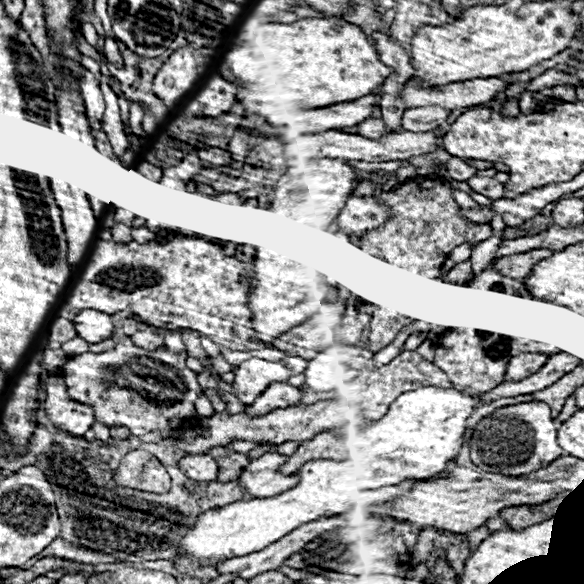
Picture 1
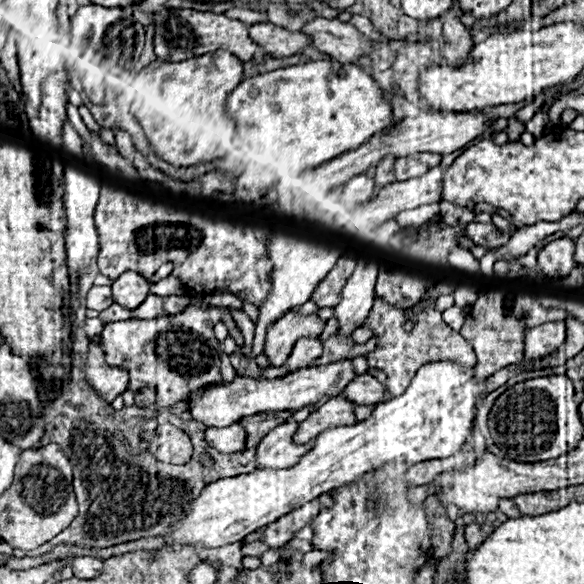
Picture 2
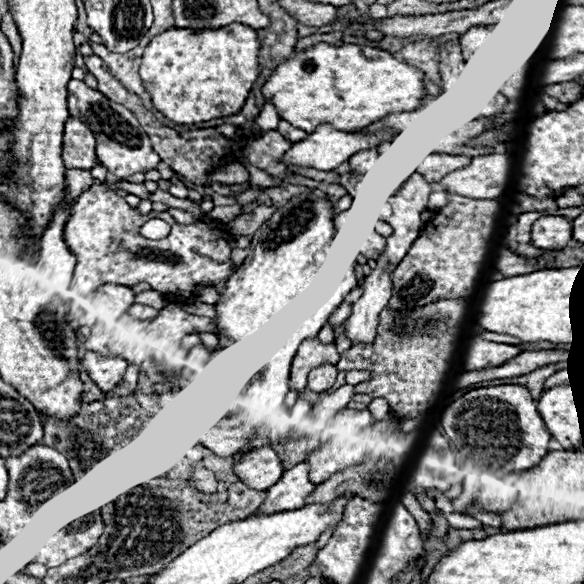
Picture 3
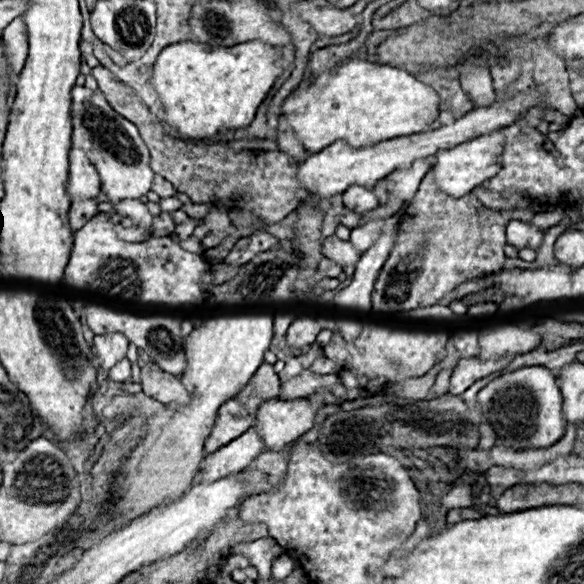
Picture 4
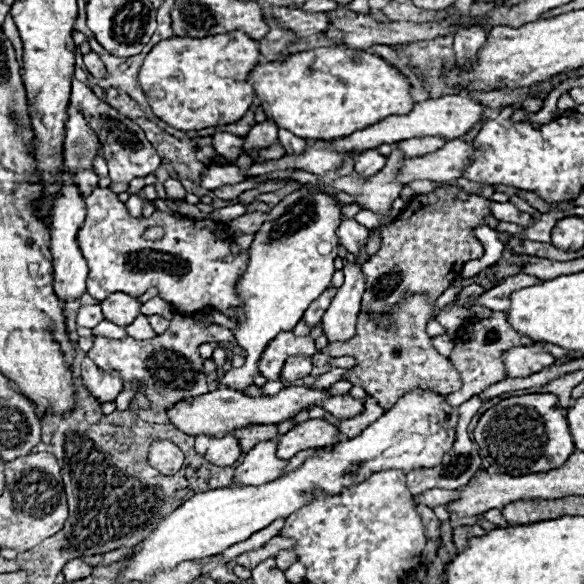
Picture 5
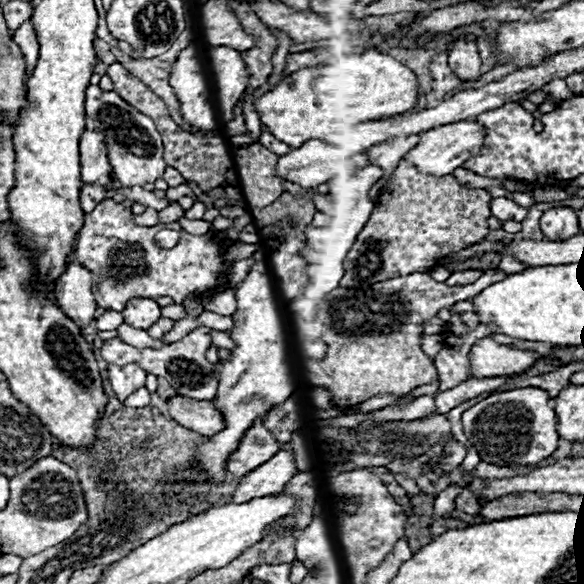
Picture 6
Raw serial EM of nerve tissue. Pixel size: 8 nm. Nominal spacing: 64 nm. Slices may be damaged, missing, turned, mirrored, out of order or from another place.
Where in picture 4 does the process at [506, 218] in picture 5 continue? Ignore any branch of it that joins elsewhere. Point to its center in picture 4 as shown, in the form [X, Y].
[523, 236]

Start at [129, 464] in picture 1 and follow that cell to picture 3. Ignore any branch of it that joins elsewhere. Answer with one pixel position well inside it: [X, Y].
[204, 480]

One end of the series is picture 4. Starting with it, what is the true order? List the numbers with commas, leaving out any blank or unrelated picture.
4, 6, 3, 5, 2, 1

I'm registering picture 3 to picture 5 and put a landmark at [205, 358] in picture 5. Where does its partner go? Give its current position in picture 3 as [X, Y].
[197, 350]

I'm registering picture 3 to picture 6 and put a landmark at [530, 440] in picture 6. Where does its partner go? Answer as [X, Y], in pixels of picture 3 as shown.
[517, 441]

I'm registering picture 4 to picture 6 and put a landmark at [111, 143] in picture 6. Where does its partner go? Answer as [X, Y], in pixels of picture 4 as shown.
[99, 151]

